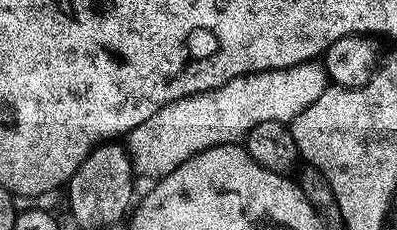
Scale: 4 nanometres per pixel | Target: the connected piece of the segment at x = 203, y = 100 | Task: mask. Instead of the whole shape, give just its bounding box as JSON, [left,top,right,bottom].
[128,75,302,181]

